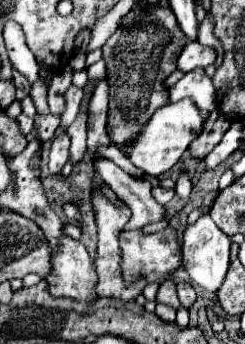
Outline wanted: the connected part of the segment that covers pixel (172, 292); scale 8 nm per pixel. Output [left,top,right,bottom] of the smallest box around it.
[156,280,180,310]

